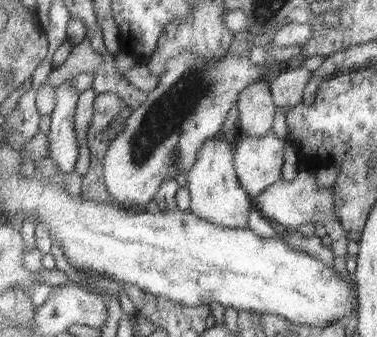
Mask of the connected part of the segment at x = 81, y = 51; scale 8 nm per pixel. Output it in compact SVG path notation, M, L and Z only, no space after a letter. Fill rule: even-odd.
M85 37L81 43L73 46L73 50L62 65L52 68L46 75L47 80L49 78L48 85L56 88L74 75L94 73L100 69L102 63L104 56L92 46L90 38Z

